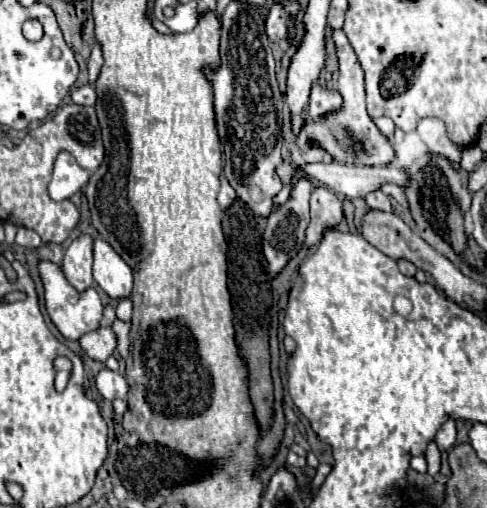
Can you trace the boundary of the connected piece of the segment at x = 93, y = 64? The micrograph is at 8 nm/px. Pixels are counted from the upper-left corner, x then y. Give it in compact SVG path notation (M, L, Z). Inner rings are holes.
M96 44L94 50L92 50L92 56L88 60L88 72L90 72L90 84L96 82L98 74L100 74L100 68L102 68L102 52L100 52L100 46Z

